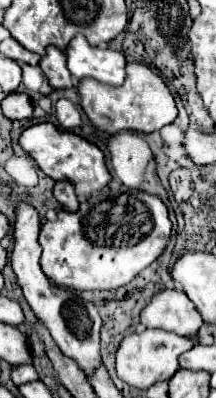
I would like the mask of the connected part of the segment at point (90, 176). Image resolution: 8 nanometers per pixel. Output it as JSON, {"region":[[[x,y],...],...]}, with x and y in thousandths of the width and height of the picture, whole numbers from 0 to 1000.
{"region":[[[204,307],[204,312],[120,322],[102,332],[83,362],[130,392],[148,392],[148,402],[176,412],[176,422],[213,442],[231,442],[241,452],[324,452],[370,497],[407,497],[435,477],[481,472],[519,452],[519,442],[481,412],[481,382],[444,362],[426,362],[333,332],[278,332],[250,312]]]}

